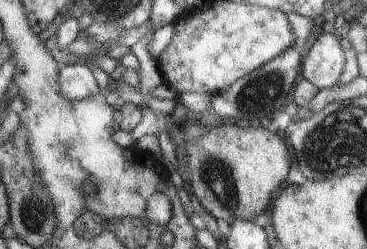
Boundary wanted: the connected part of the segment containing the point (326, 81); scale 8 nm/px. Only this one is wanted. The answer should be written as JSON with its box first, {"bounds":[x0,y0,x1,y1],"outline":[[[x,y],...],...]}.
{"bounds":[300,26,344,90],"outline":[[[330,26],[318,36],[303,58],[300,77],[319,90],[336,85],[344,67],[344,50],[339,44],[339,27]]]}

